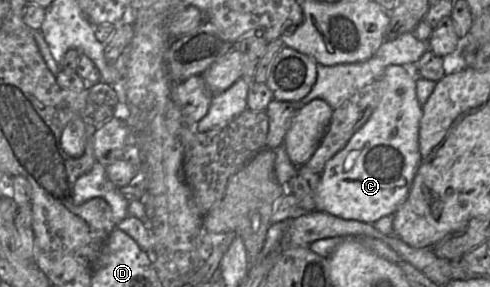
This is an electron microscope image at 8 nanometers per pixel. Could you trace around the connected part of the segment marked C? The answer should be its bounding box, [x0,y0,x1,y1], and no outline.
[315,65,422,224]

